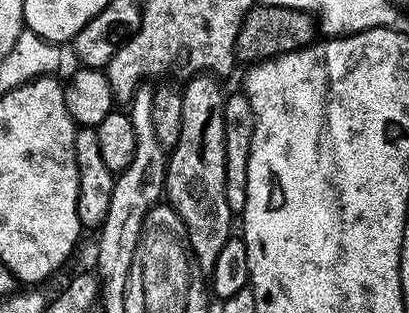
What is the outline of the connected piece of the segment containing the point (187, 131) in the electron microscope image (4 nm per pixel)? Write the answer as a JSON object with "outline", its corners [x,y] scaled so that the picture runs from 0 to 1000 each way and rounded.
{"outline":[[[482,233],[443,291],[447,323],[447,425],[411,486],[401,633],[438,681],[457,732],[462,799],[494,869],[518,869],[535,808],[565,754],[575,681],[555,655],[550,601],[550,428],[545,348],[553,294],[511,233]]]}

